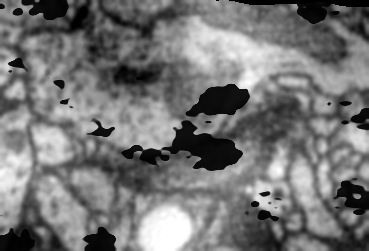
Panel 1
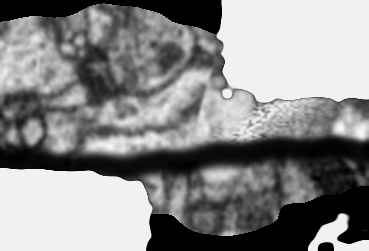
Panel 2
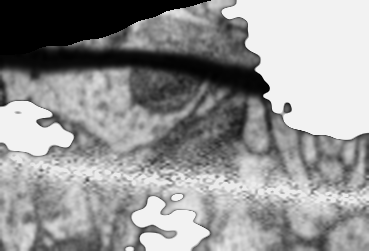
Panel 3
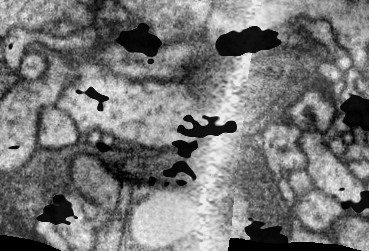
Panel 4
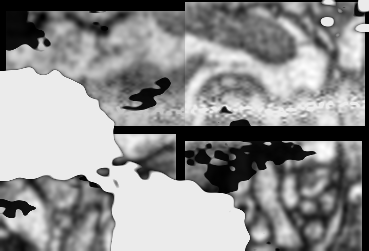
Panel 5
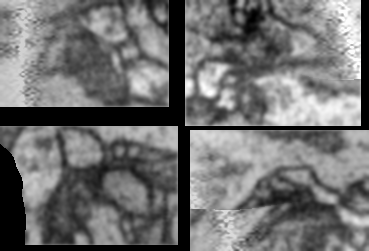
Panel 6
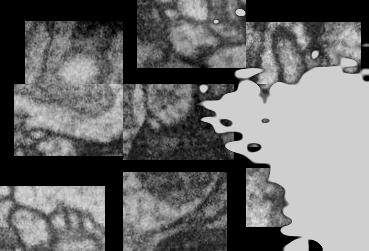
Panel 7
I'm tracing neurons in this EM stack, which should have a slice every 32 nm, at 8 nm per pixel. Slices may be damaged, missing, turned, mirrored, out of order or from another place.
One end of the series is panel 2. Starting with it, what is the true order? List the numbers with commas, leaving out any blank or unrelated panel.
2, 4, 6, 1, 5, 3, 7

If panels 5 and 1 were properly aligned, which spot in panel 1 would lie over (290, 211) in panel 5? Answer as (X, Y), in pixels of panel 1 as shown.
(325, 197)

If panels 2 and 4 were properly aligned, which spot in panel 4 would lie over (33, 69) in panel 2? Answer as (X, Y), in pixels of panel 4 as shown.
(46, 8)

